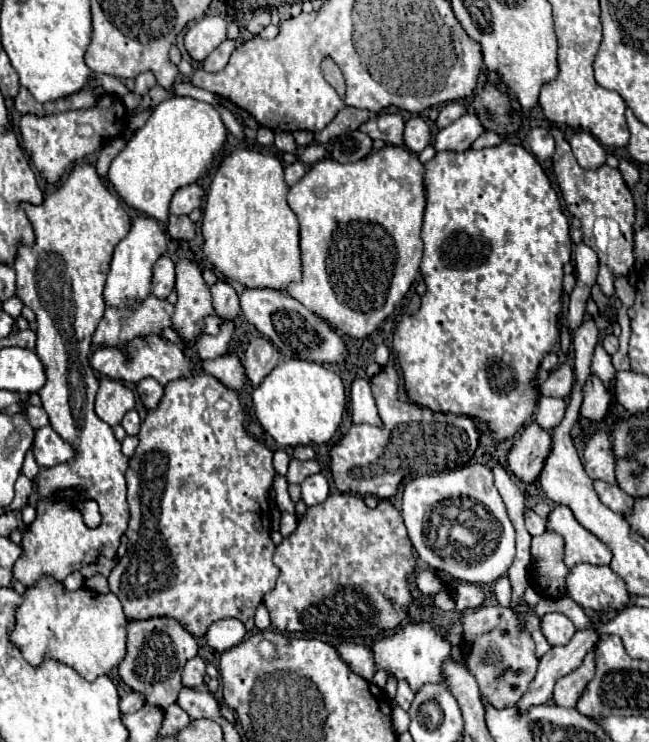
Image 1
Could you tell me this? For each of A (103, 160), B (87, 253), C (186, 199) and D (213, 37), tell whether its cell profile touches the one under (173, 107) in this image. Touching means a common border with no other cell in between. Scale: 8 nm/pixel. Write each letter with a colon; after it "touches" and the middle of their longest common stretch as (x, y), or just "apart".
A: touches (112, 160)
B: touches (116, 195)
C: touches (176, 191)
D: apart

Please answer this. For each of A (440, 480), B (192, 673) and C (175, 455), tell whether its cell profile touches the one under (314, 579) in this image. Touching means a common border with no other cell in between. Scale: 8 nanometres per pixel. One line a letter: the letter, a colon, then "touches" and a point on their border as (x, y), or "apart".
A: touches (406, 531)
B: apart
C: touches (276, 577)

